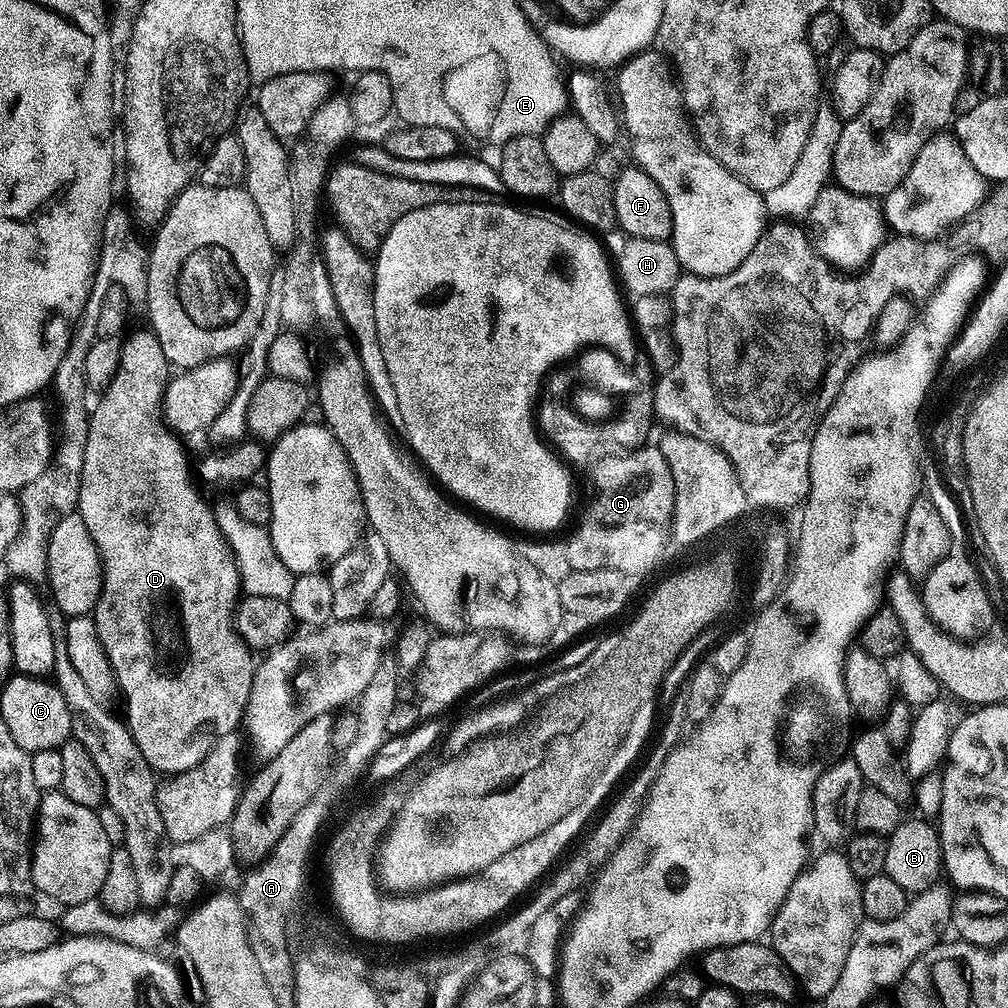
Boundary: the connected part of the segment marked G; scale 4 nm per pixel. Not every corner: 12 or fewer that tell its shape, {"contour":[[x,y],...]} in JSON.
{"contour":[[659,447],[604,458],[572,537],[578,570],[639,578],[670,544]]}

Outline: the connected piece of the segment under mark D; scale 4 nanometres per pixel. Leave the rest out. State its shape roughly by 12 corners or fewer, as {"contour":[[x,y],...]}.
{"contour":[[123,337],[76,506],[152,771],[241,727],[254,652],[215,515],[162,425],[168,359]]}

